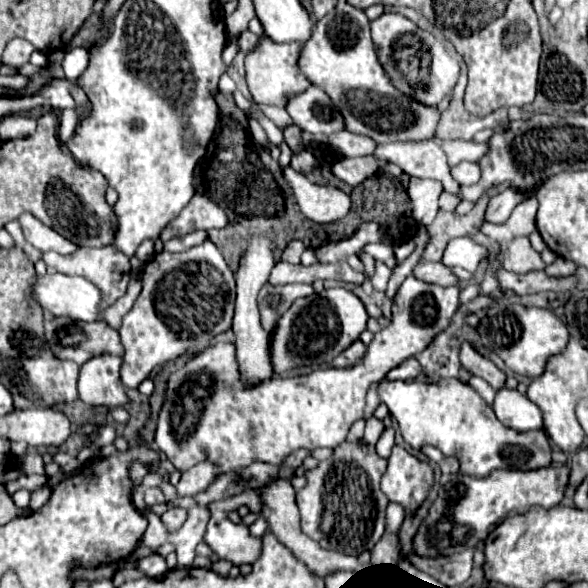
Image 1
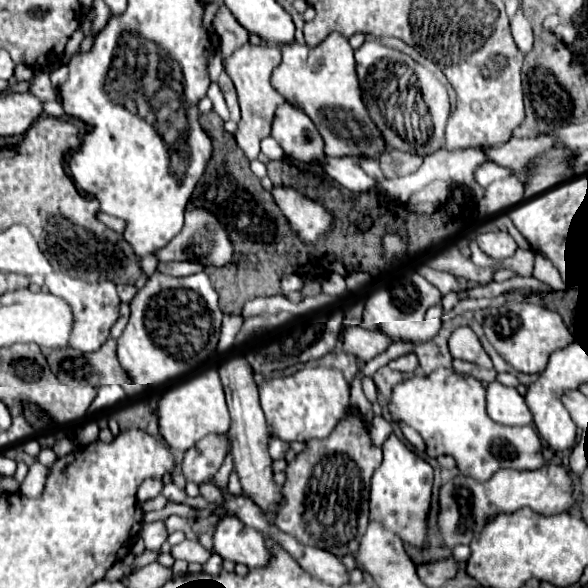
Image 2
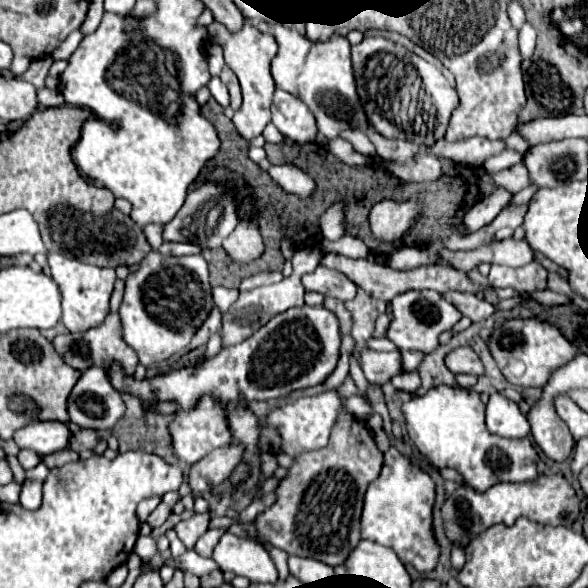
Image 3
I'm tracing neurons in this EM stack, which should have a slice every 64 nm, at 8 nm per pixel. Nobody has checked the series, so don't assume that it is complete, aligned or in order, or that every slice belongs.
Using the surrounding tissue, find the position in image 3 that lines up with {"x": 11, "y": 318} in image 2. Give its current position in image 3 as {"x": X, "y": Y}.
{"x": 11, "y": 300}

